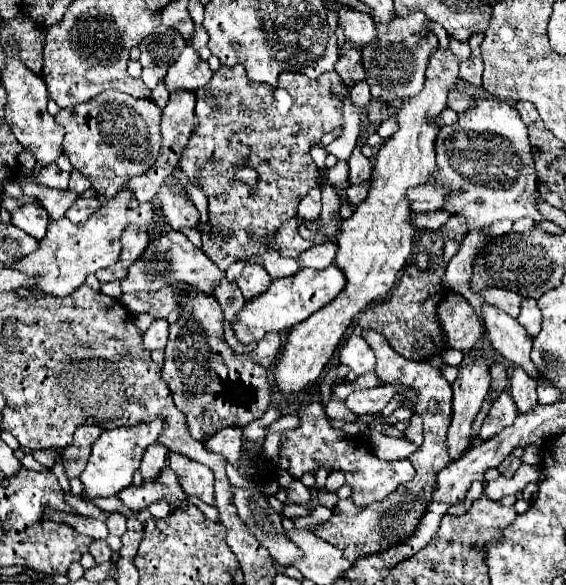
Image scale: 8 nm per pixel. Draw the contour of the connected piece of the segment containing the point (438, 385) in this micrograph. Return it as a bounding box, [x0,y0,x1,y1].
[312,330,452,562]

